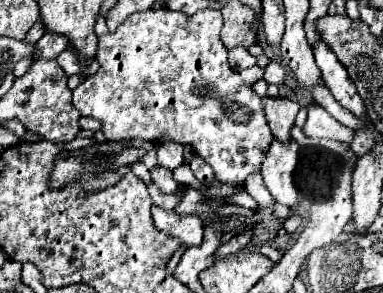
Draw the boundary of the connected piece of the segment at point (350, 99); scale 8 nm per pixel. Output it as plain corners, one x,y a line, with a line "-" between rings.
319,42
319,44
313,48
313,52
315,52
315,62
317,62
317,66
319,66
321,74
323,74
323,82
325,82
325,86
331,90
331,94
335,96
335,100
337,100
343,108
351,110
357,118
365,118
367,114
365,114
363,100
361,100
361,96
357,94
355,84
349,80
347,70
345,70
345,68
339,64
339,60
335,58
335,54
333,54
323,42

